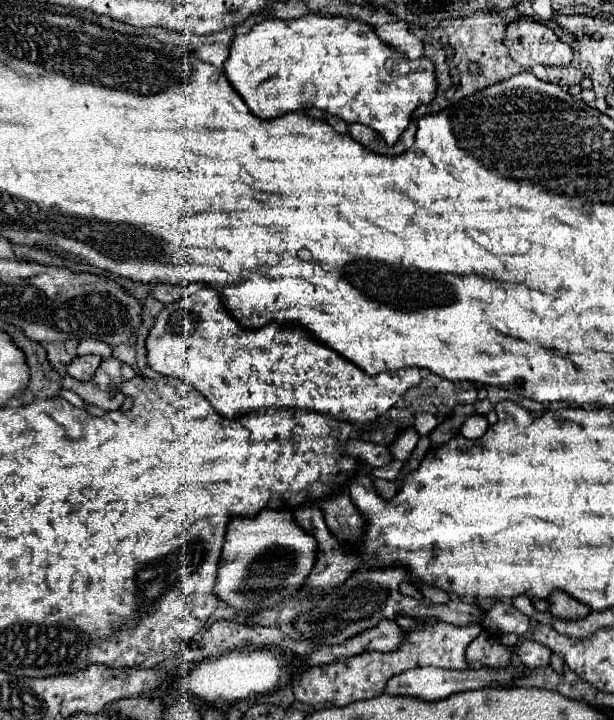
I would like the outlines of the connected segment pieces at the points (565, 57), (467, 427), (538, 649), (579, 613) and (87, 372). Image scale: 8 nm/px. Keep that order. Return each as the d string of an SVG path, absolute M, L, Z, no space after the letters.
M519 19L507 27L505 45L511 57L525 69L533 65L567 67L573 61L573 47L561 41L555 31L539 21Z
M469 415L463 425L461 425L461 435L467 439L477 439L477 435L483 435L483 431L487 431L489 423L483 415Z
M525 639L519 647L519 657L529 669L541 669L541 667L549 665L551 651L547 647L543 647L541 643L537 643L537 641Z
M555 591L549 597L549 611L553 617L561 617L561 619L583 619L583 615L589 615L591 609L585 603L579 603L577 599L573 599L571 595L563 593L563 591Z
M83 355L83 357L75 357L67 369L67 373L79 381L87 381L91 379L91 375L95 373L95 369L101 365L101 357L99 355Z

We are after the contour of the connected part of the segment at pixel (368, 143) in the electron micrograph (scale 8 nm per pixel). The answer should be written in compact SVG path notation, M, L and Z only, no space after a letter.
M359 123L349 125L349 133L351 133L351 137L353 137L357 143L361 143L361 145L367 147L369 151L375 151L375 153L381 153L381 155L401 155L401 153L405 151L405 147L403 147L401 143L389 147L389 145L383 141L383 137L381 137L377 131L373 131L371 127L367 127L367 125L359 125Z

